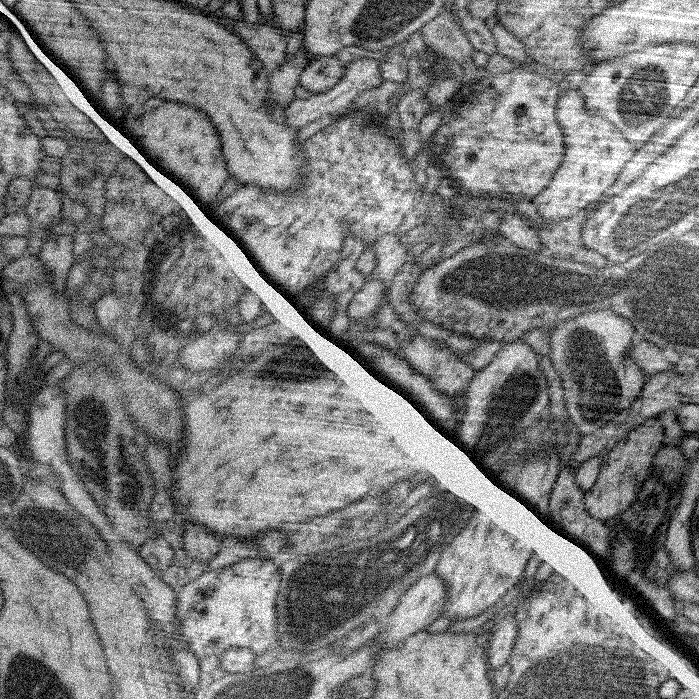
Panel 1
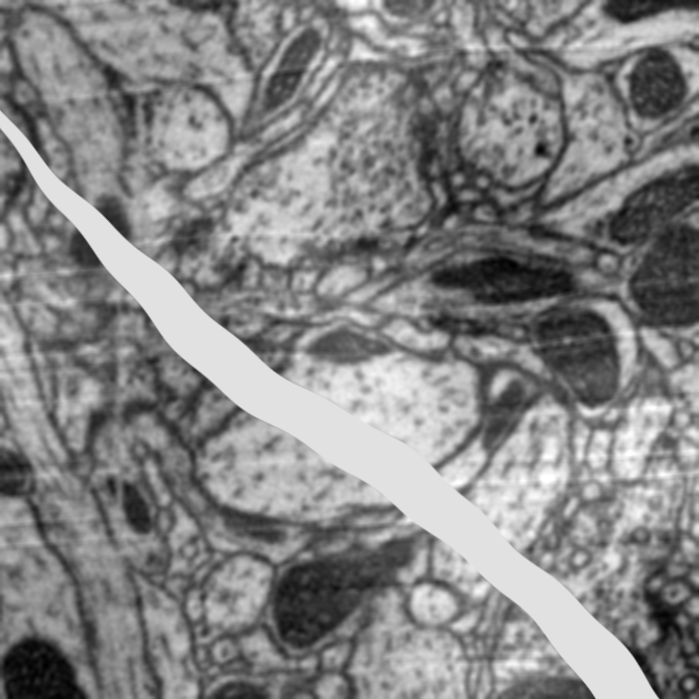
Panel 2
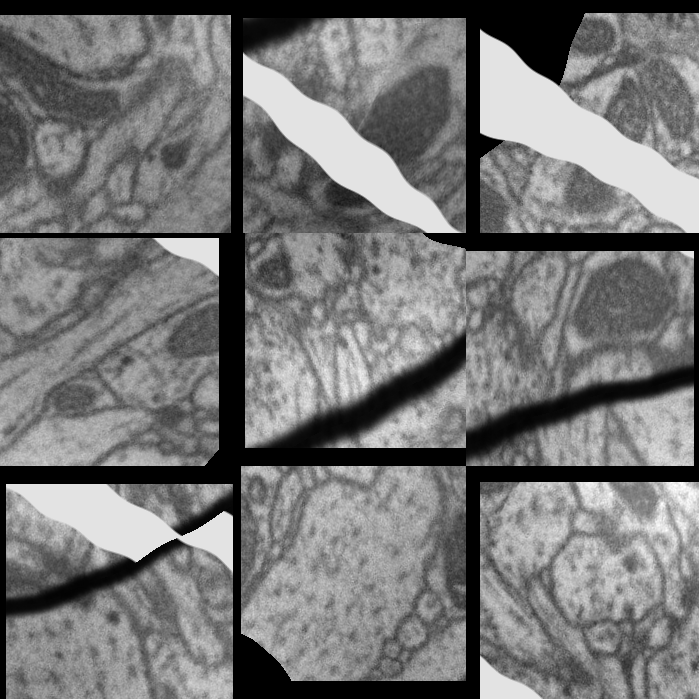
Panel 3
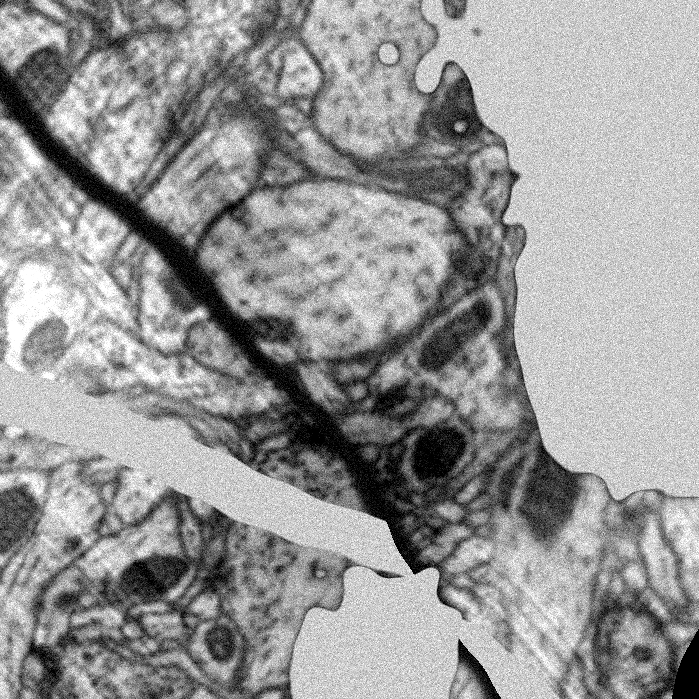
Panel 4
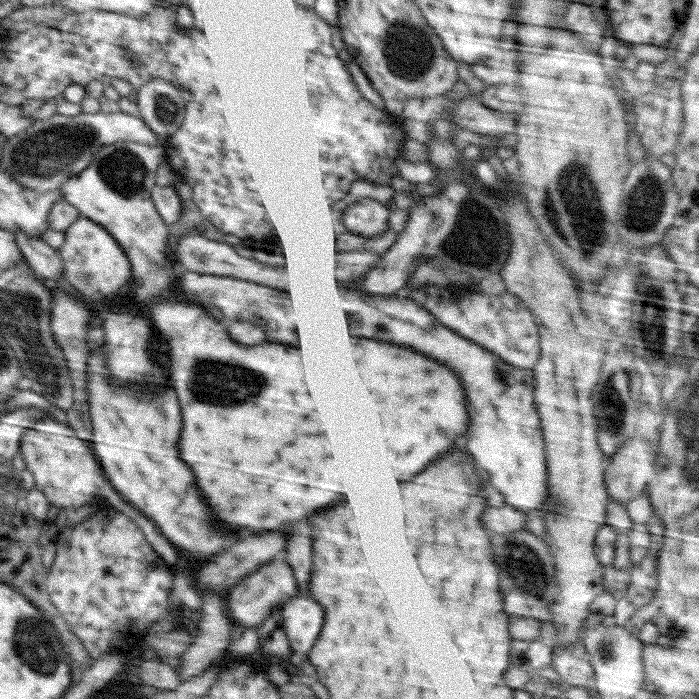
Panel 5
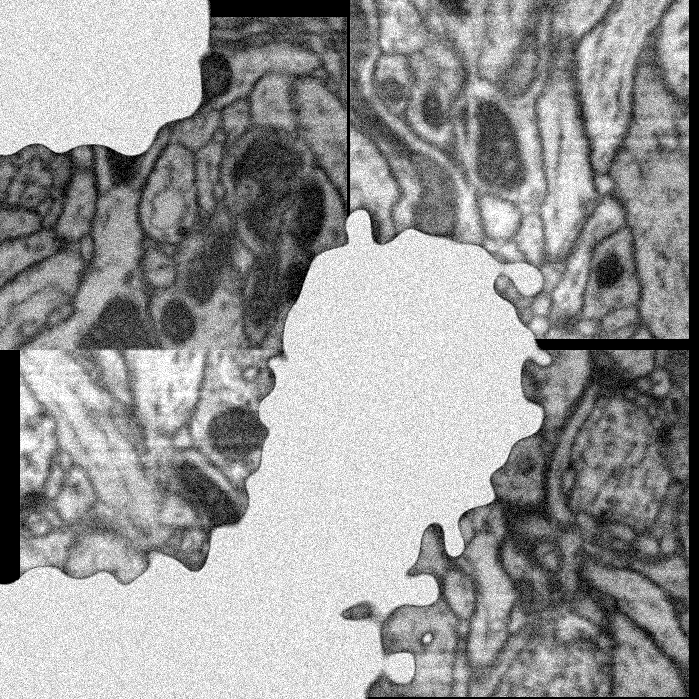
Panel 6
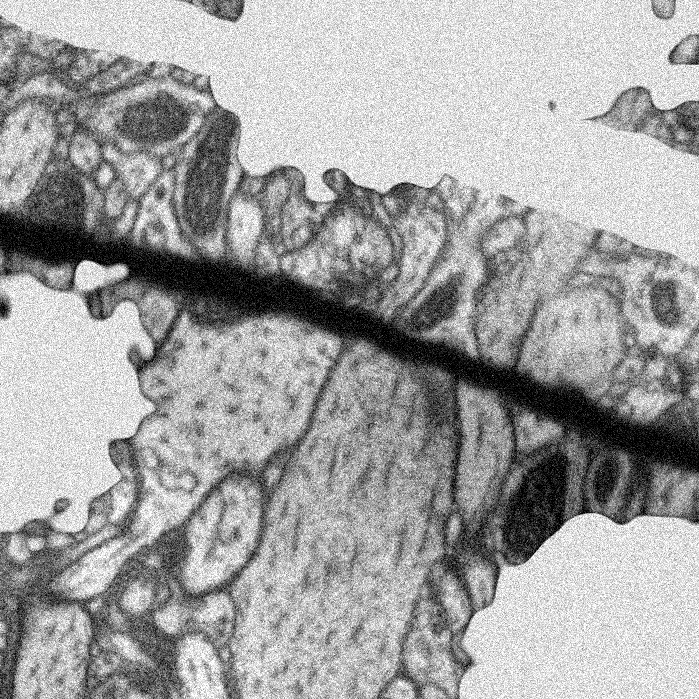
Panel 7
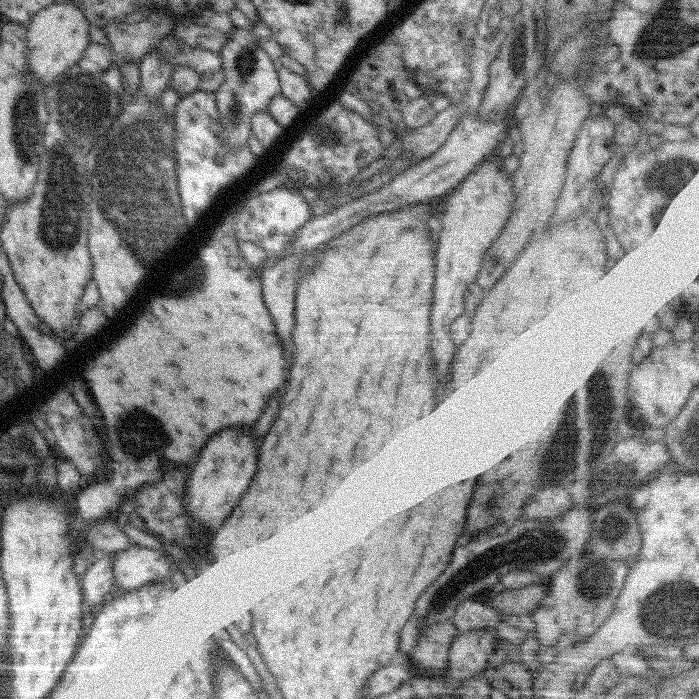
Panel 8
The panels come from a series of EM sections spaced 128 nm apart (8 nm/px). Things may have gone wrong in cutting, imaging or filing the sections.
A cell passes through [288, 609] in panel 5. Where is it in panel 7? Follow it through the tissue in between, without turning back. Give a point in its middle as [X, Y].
[213, 615]

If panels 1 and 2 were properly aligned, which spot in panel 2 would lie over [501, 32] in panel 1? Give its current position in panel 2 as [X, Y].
[525, 5]

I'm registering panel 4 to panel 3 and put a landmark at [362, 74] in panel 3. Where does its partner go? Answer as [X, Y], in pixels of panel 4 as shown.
[488, 523]

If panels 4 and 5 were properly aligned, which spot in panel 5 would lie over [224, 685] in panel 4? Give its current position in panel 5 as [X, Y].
[166, 56]

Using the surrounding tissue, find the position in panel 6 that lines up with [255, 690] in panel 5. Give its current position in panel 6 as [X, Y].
[526, 633]

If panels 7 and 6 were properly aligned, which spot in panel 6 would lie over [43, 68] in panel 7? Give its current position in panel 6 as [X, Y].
[283, 25]

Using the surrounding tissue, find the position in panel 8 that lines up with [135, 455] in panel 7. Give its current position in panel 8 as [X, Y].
[106, 420]

